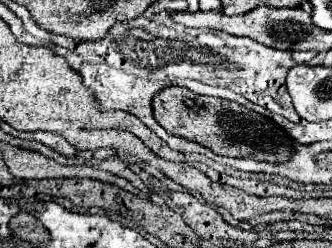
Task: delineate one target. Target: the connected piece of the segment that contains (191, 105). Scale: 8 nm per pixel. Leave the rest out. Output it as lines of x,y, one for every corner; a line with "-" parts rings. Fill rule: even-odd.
179,85
163,87
153,97
153,117
167,133
201,143
213,153
225,157
251,157
257,161
281,163
289,159
289,153
293,151
293,139
287,137
287,133
269,117
263,117
233,101
197,95

